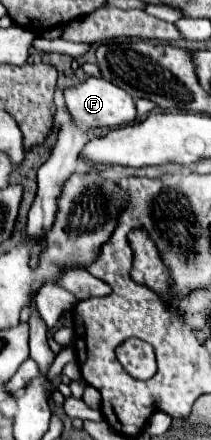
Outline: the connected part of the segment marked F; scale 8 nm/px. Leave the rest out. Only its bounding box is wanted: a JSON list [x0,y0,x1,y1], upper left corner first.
[27,77,137,241]

